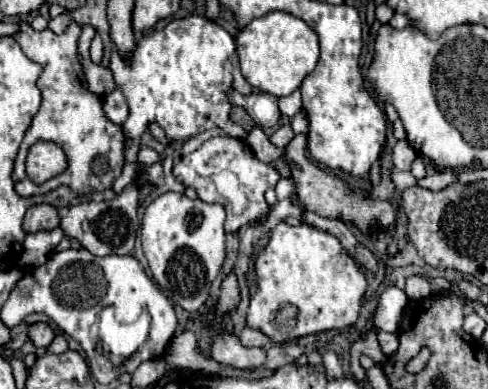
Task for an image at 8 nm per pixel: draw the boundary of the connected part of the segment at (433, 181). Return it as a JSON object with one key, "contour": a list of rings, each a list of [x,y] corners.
{"contour":[[[443,170],[443,172],[435,172],[435,174],[429,174],[421,180],[417,180],[419,186],[423,188],[429,188],[429,190],[437,190],[437,188],[445,188],[445,184],[451,184],[451,182],[457,182],[457,178],[453,176],[453,172],[449,170]]]}

